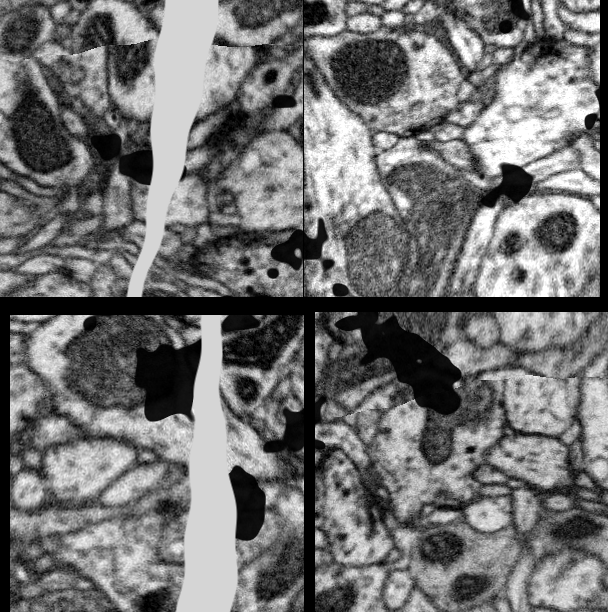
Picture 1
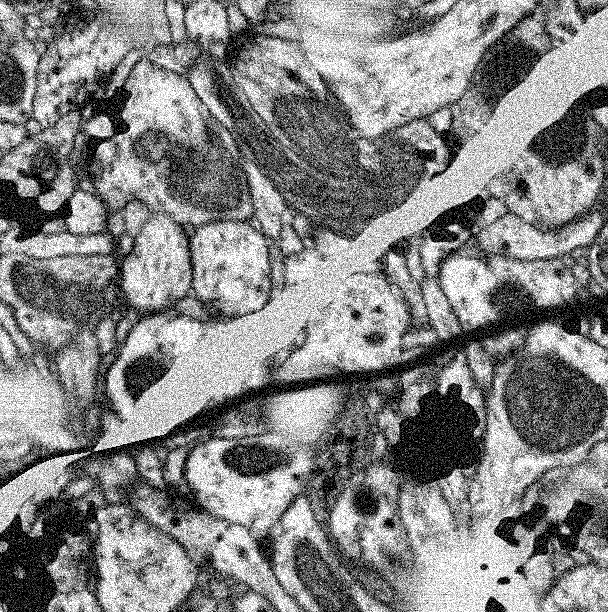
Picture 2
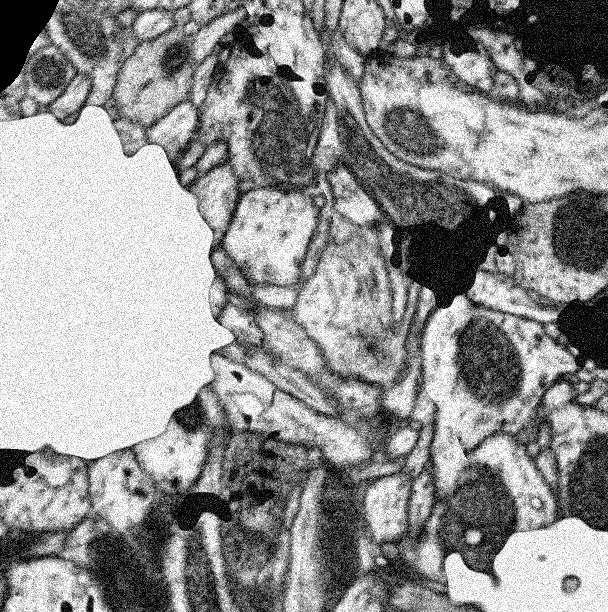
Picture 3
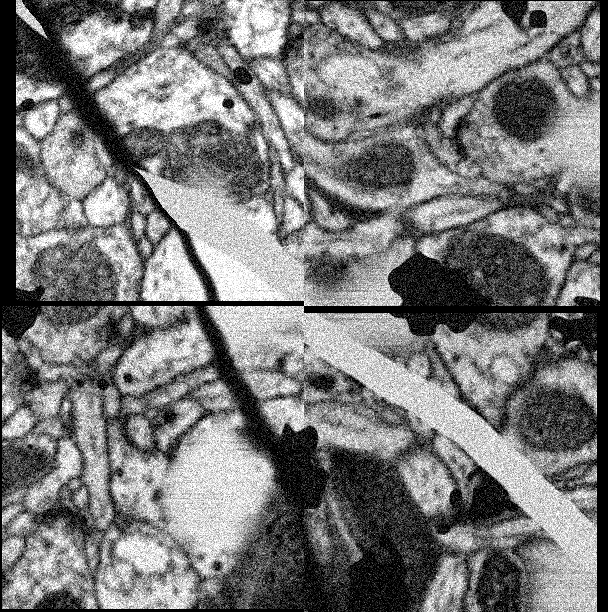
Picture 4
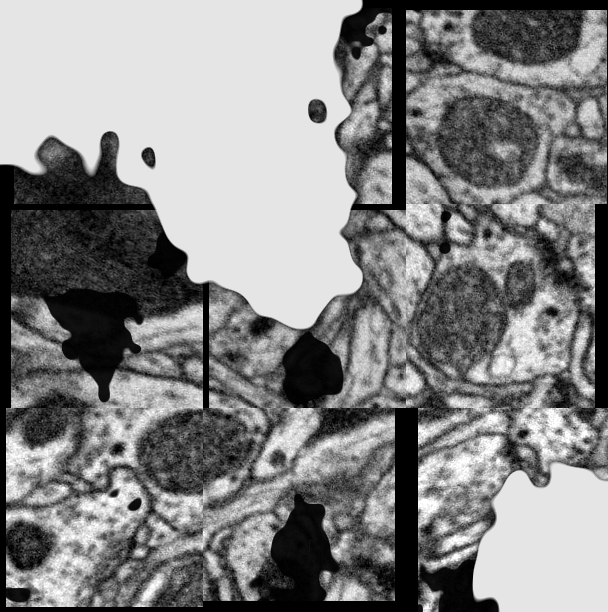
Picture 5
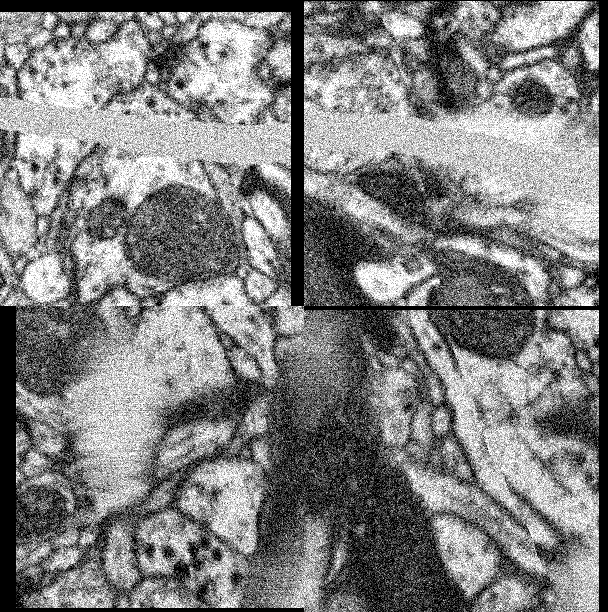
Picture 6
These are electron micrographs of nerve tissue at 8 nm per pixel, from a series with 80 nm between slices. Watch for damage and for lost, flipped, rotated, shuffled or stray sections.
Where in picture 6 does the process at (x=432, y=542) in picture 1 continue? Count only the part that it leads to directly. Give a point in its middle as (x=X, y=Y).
(x=18, y=222)

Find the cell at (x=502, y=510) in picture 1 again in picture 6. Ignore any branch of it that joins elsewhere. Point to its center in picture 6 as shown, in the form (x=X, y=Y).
(x=43, y=277)

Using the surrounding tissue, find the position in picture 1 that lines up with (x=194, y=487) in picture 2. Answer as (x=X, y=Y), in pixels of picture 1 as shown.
(x=201, y=121)

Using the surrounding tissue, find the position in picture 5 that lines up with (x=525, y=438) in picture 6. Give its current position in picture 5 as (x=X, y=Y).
(x=64, y=405)

